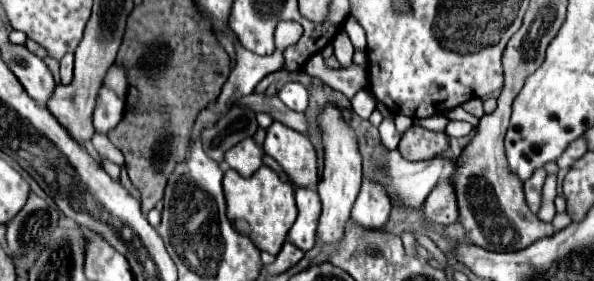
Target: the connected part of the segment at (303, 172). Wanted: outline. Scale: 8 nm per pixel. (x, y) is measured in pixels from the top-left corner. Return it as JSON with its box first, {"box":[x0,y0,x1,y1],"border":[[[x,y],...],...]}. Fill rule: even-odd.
{"box":[264,122,318,186],"border":[[[274,122],[266,130],[264,152],[270,154],[296,186],[318,182],[318,154],[308,136]]]}

